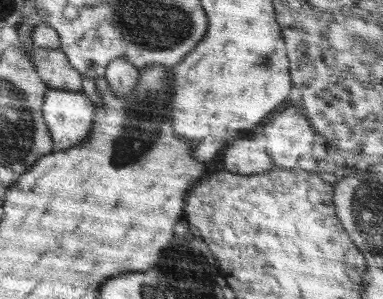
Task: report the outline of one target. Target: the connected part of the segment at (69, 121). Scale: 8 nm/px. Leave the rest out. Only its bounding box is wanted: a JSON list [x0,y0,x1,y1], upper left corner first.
[42,89,96,152]

